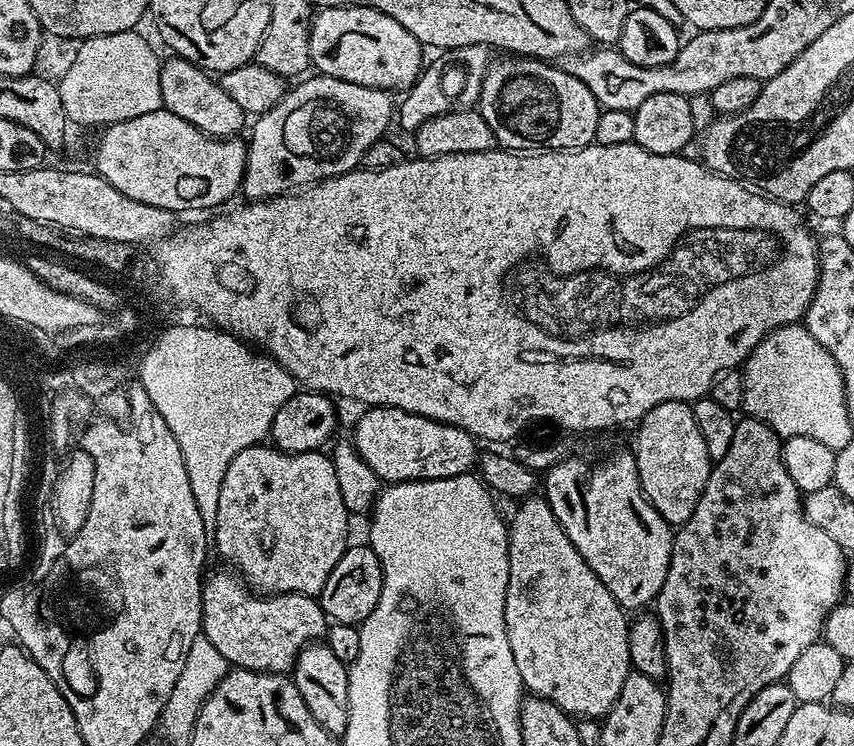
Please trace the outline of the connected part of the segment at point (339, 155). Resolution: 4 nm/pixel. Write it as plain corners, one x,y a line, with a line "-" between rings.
319,74
309,75
285,91
283,98
261,116
255,117
256,125
246,136
248,157
244,171
242,192
249,201
273,200
293,190
304,190
322,180
353,171
364,155
385,135
388,123
394,120
393,93
382,88
358,86
354,82
342,82

